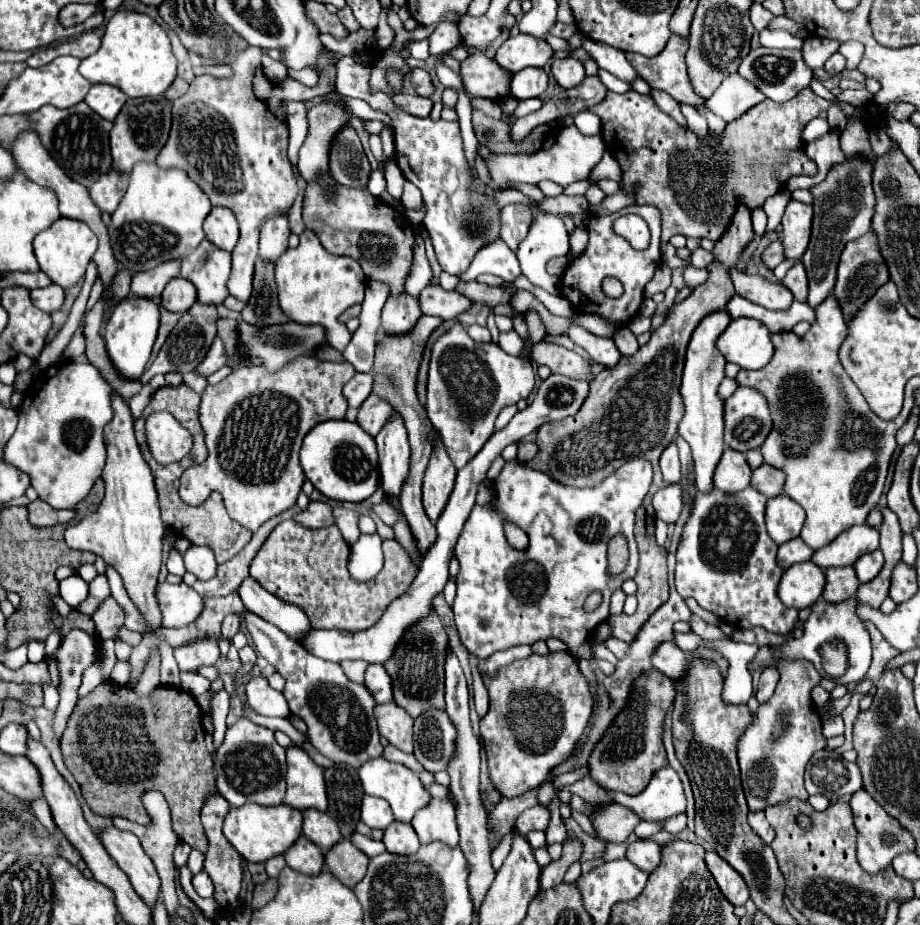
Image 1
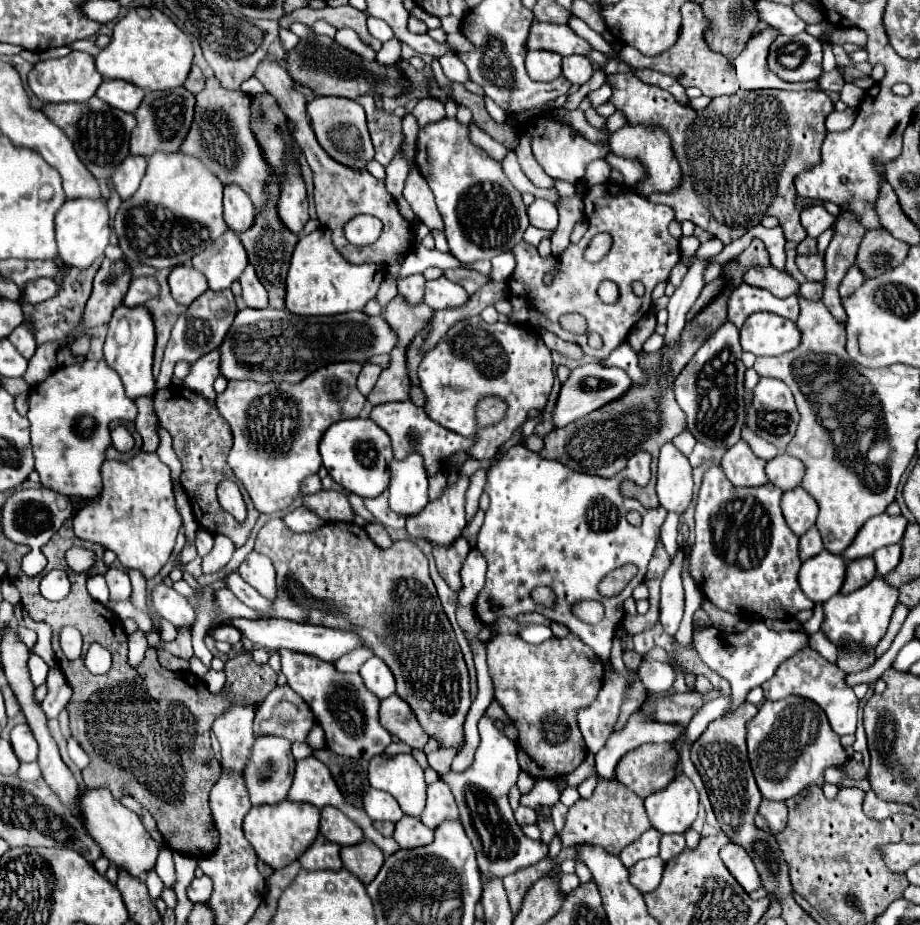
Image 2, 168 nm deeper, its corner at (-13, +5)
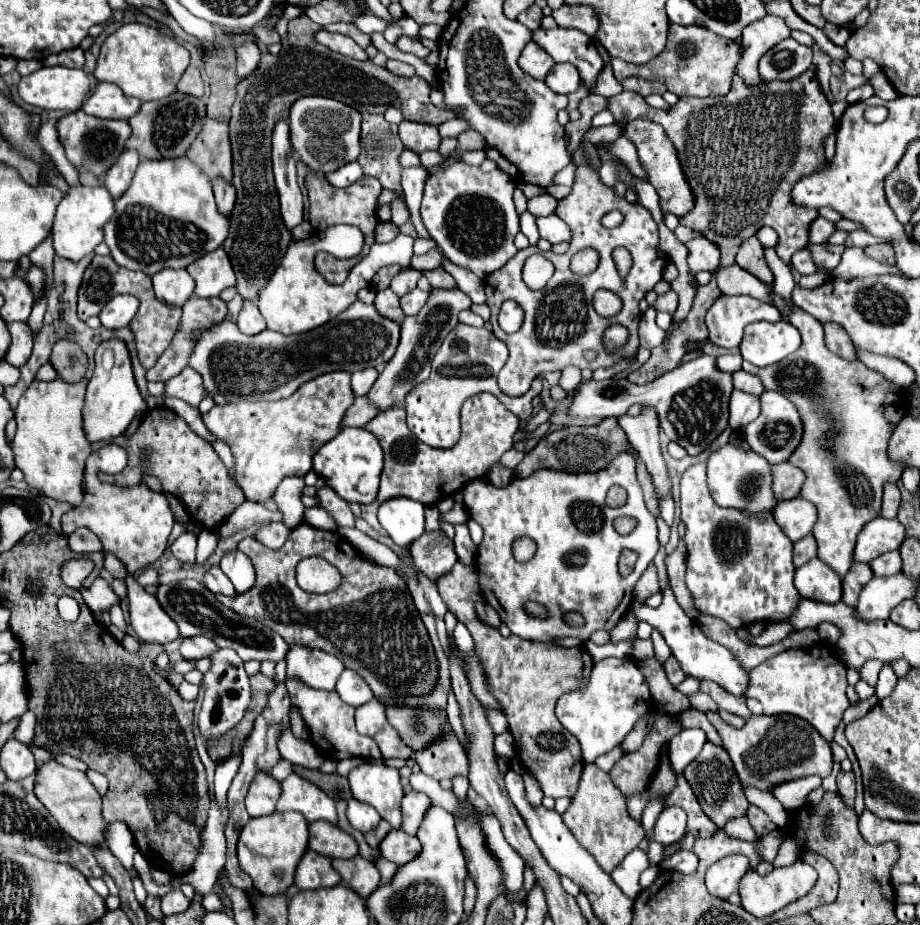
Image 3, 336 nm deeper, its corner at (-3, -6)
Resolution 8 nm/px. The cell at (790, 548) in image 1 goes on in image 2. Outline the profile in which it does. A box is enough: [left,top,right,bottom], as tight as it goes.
[800,527,824,561]

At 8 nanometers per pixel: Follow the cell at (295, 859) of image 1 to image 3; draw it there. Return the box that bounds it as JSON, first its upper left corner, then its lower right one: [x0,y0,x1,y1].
[294,850,340,890]

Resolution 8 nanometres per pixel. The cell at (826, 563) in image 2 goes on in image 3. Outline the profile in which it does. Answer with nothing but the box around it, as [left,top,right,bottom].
[794,558,840,604]

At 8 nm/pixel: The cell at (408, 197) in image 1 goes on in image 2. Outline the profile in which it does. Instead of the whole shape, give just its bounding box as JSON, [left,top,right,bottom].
[404,167,442,231]

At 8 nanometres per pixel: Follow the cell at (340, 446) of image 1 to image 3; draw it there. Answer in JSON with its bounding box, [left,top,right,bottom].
[314,428,382,504]

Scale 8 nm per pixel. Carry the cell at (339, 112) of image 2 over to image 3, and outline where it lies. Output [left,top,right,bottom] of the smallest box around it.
[290,96,360,174]

